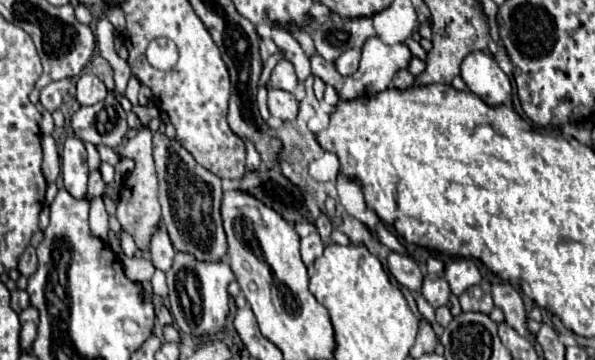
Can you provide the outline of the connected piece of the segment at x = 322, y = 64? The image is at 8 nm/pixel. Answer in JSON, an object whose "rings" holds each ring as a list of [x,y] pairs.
{"rings":[[[374,36],[374,38],[368,38],[366,44],[362,46],[362,60],[360,60],[358,72],[352,74],[352,76],[348,76],[348,78],[340,76],[340,74],[336,72],[336,68],[332,68],[332,64],[326,62],[326,60],[324,60],[322,56],[318,56],[318,54],[316,54],[314,58],[310,58],[310,64],[312,64],[312,74],[318,76],[318,78],[322,78],[326,84],[334,86],[336,94],[338,94],[342,100],[356,100],[356,98],[360,98],[360,96],[374,96],[374,94],[386,90],[388,84],[390,84],[390,80],[394,78],[394,74],[396,74],[398,70],[406,68],[408,62],[410,62],[410,58],[412,58],[412,52],[408,50],[406,44],[388,46],[388,44],[384,44],[380,38]]]}

